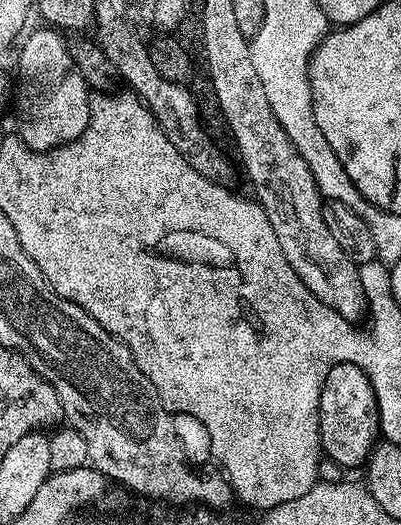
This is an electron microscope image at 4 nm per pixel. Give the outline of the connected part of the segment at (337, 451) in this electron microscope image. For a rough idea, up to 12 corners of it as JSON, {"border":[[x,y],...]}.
{"border":[[334,364],[320,394],[327,457],[350,470],[380,440],[368,374]]}

